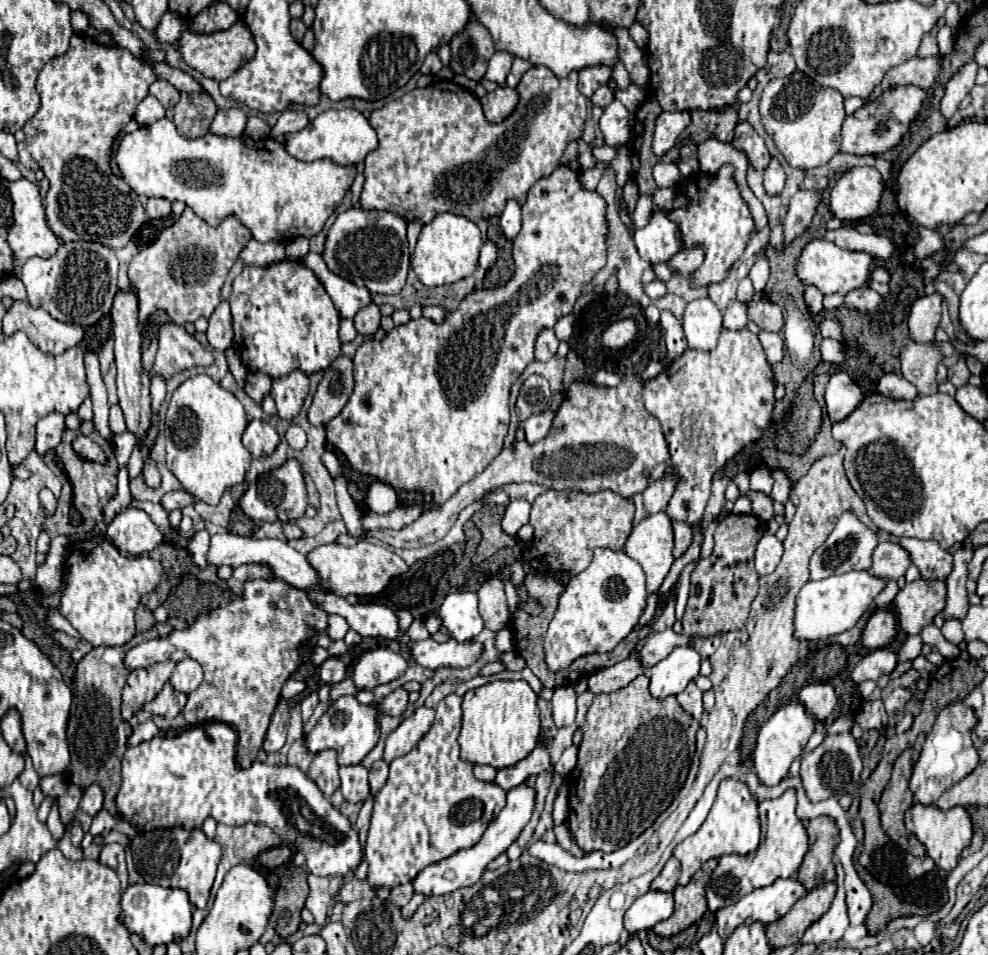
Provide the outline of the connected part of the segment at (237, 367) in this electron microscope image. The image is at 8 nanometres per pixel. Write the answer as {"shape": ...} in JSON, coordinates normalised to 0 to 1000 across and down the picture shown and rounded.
{"shape":[[[231,364],[231,366],[229,366],[229,377],[231,377],[233,392],[239,396],[241,404],[247,406],[247,402],[249,402],[249,392],[251,392],[249,381],[243,377],[243,373],[241,373],[241,369],[239,369],[237,364]]]}

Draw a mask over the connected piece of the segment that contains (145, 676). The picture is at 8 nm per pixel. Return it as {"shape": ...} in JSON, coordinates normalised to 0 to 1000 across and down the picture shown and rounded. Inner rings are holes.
{"shape":[[[170,691],[170,693],[154,695],[150,699],[140,699],[132,704],[128,718],[126,718],[126,727],[123,727],[123,752],[126,754],[132,754],[140,743],[144,743],[148,735],[156,733],[156,729],[164,723],[168,712],[172,712],[176,697],[178,695]]]}

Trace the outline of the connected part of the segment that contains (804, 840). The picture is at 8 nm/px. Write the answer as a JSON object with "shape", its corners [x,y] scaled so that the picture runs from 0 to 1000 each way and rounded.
{"shape":[[[798,825],[789,836],[773,838],[767,842],[770,863],[769,883],[767,890],[757,896],[731,896],[727,907],[723,909],[719,924],[715,926],[715,942],[717,953],[725,955],[727,951],[739,949],[747,945],[757,934],[779,928],[787,919],[800,919],[808,913],[814,894],[818,890],[818,875],[812,861],[804,852],[806,848],[806,829]]]}

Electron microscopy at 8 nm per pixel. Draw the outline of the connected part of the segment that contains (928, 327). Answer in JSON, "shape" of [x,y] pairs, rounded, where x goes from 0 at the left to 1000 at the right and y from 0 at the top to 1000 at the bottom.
{"shape":[[[951,308],[933,310],[923,318],[919,329],[921,356],[933,358],[933,360],[945,356],[945,348],[951,339],[951,318],[953,318]]]}

